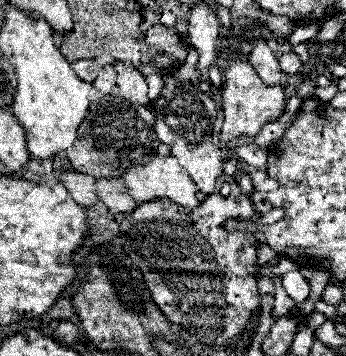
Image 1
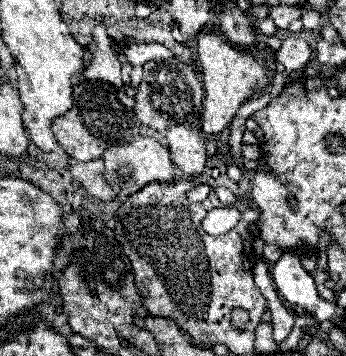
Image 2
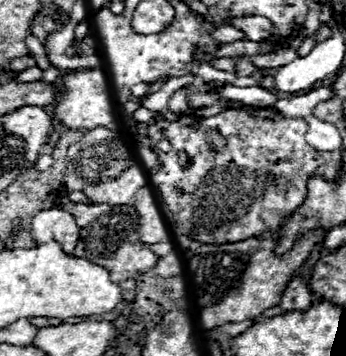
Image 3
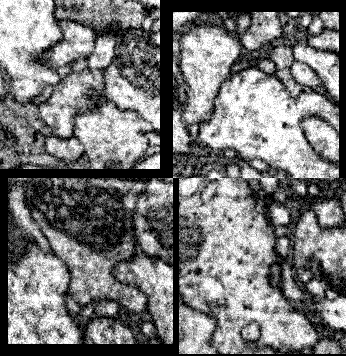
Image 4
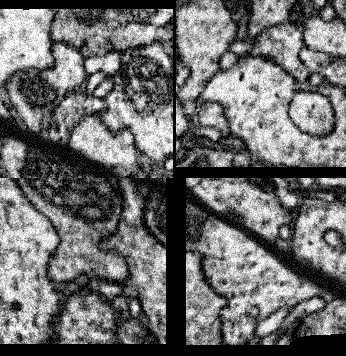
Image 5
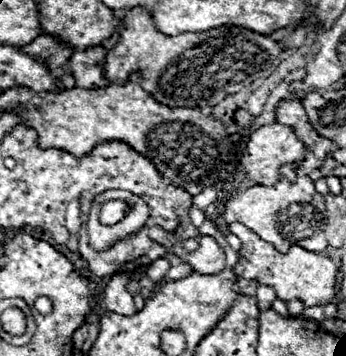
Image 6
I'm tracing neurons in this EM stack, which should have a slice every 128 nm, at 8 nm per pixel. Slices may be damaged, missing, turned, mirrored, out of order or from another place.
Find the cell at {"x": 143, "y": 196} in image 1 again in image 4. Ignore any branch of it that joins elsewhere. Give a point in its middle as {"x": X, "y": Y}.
{"x": 113, "y": 140}

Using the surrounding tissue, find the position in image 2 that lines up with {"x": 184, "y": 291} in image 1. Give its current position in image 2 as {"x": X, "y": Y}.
{"x": 173, "y": 288}

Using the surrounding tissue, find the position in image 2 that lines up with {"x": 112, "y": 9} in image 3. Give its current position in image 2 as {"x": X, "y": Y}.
{"x": 335, "y": 95}

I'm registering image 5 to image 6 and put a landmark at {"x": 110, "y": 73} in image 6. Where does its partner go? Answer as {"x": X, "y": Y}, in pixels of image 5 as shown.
{"x": 109, "y": 256}

